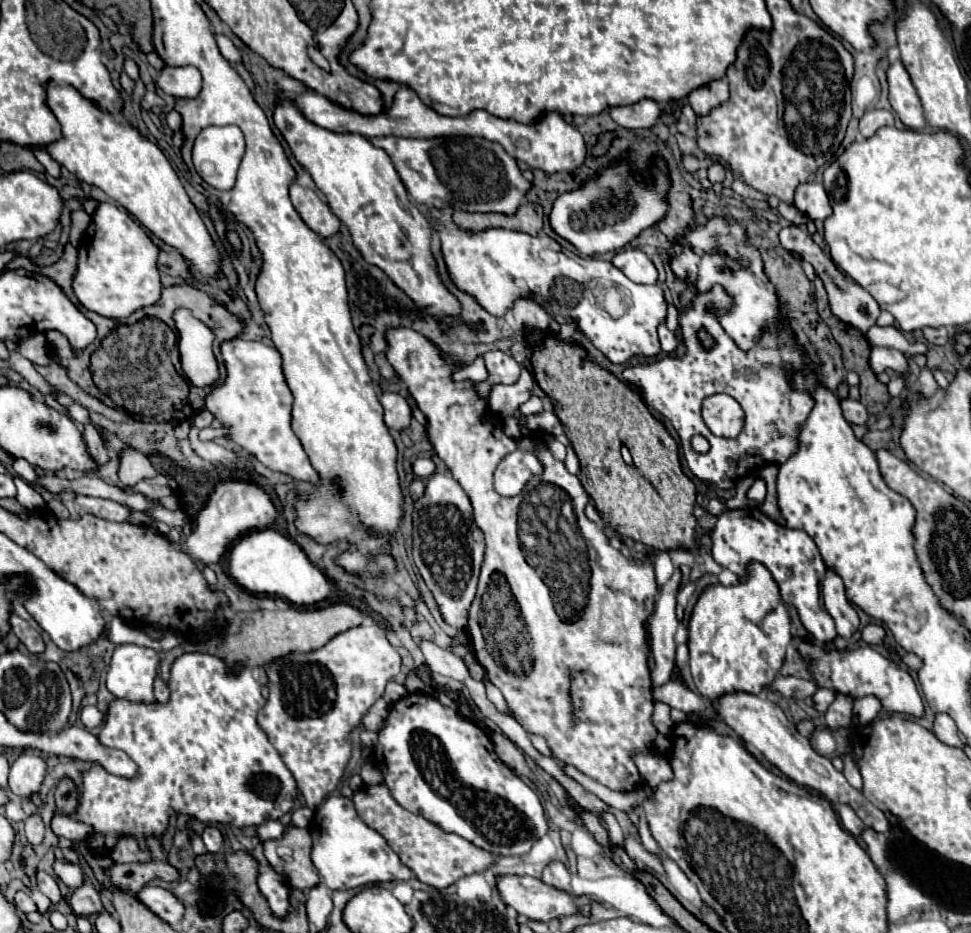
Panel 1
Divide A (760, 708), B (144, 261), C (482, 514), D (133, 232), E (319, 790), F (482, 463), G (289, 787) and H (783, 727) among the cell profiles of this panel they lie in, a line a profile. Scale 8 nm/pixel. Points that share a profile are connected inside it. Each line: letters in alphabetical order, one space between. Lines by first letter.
A H
B D
C F
E
G

